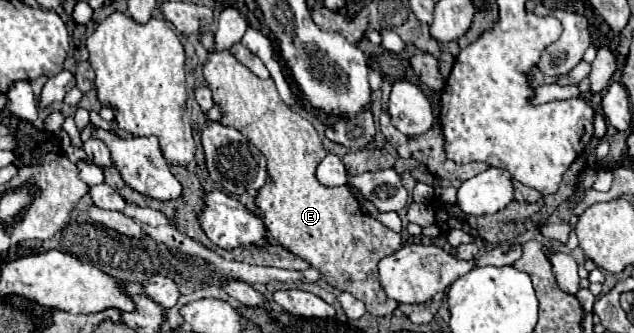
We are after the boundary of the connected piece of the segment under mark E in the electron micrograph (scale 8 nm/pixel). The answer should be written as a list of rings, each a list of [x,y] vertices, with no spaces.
[[[209,30],[199,34],[199,42],[209,54],[209,60],[203,62],[203,76],[221,108],[219,122],[239,130],[267,158],[267,182],[257,190],[255,206],[267,222],[269,236],[319,270],[325,284],[359,298],[369,314],[391,314],[397,302],[387,298],[377,276],[377,264],[399,250],[401,236],[367,216],[347,186],[327,188],[315,178],[317,164],[327,152],[313,124],[281,100],[273,78],[257,78],[229,50],[215,50],[213,40]]]

